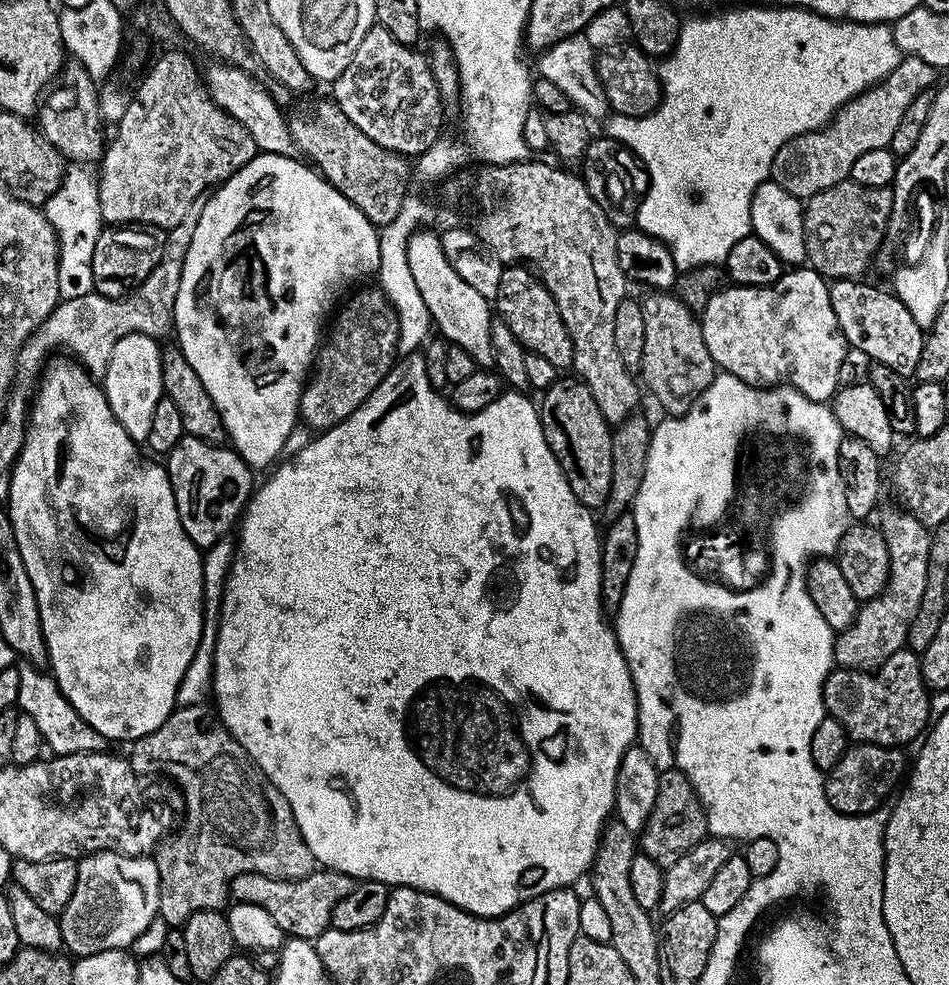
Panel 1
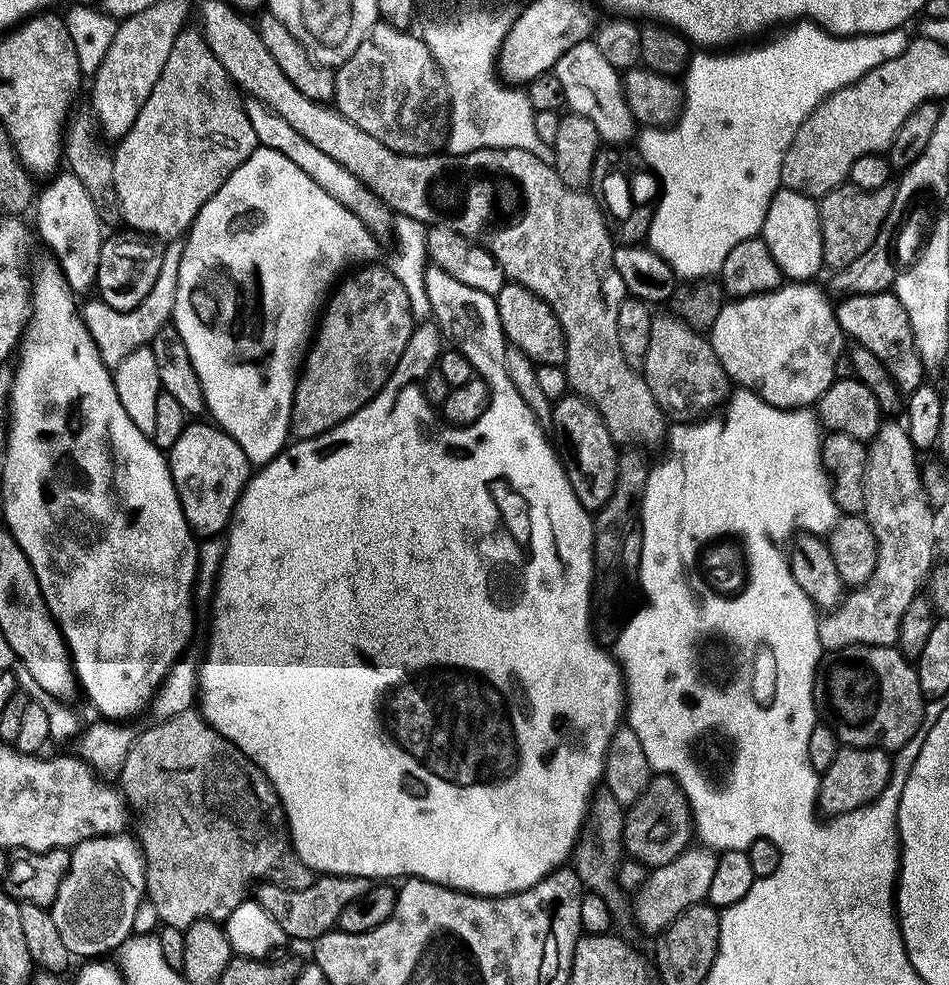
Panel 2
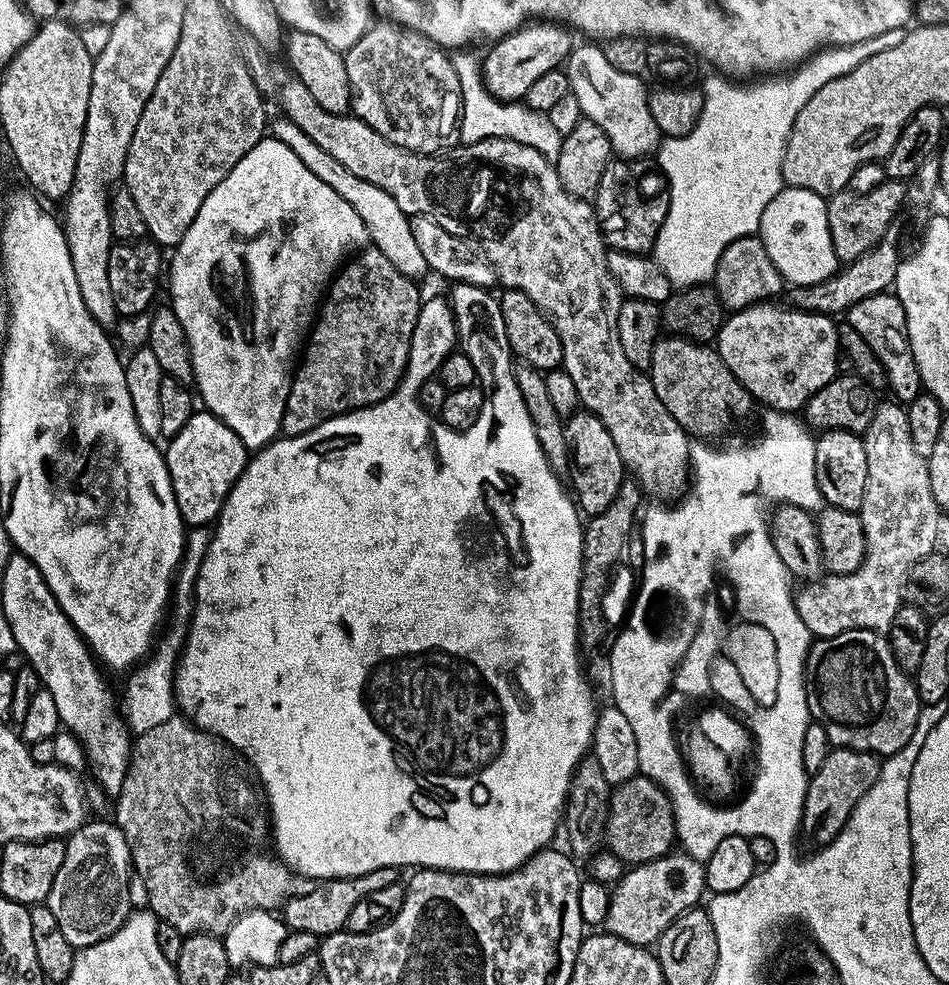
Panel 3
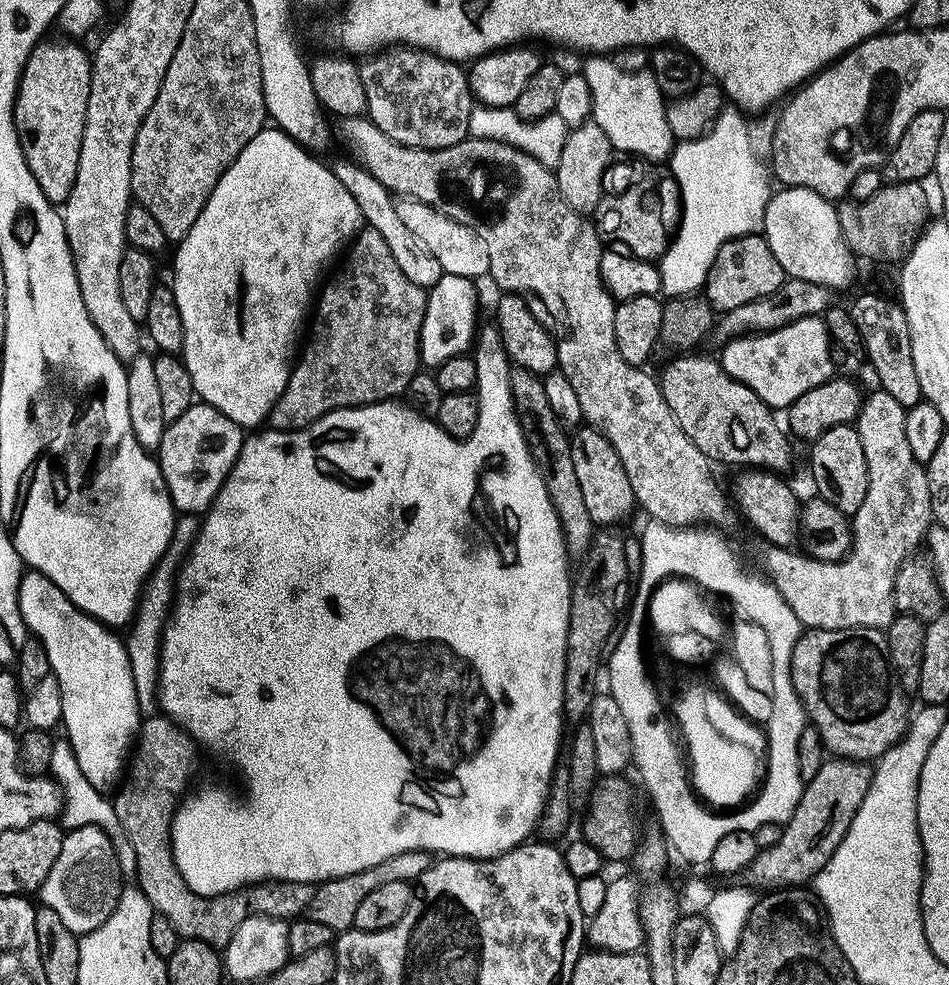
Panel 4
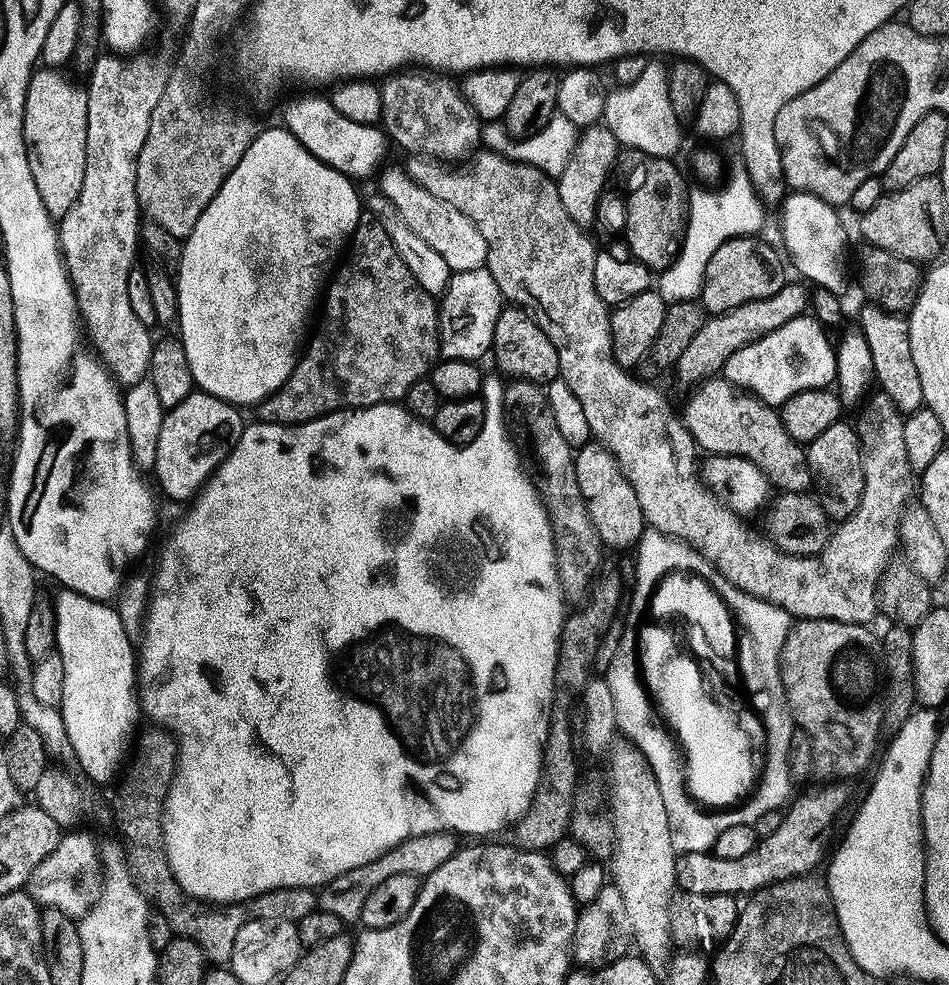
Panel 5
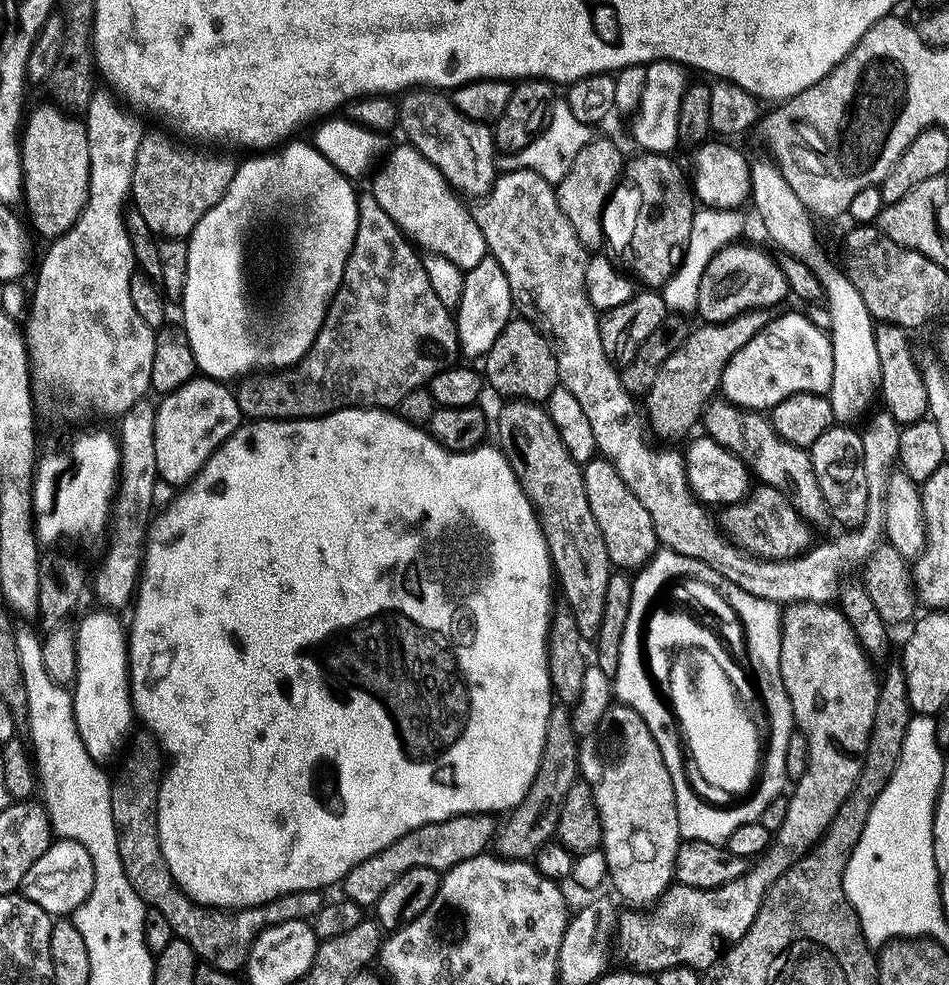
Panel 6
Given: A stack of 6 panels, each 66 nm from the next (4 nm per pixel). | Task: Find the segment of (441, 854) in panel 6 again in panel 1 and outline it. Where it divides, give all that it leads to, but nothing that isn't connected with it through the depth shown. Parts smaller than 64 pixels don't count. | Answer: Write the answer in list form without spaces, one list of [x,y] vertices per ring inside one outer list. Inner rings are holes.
[[[325,867],[297,880],[279,880],[266,874],[247,872],[238,874],[238,878],[228,883],[228,894],[235,903],[250,903],[266,910],[285,937],[314,942],[330,927],[334,906],[339,899],[346,898],[350,890],[354,890],[356,883],[357,881],[345,872],[333,872]]]

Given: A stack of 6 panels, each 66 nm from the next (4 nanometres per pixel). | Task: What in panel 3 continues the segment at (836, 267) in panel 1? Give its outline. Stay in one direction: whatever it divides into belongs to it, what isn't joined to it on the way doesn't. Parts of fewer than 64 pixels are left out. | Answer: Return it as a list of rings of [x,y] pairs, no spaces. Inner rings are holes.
[[[885,179],[878,190],[857,196],[851,191],[836,192],[828,200],[828,221],[837,256],[841,261],[851,262],[863,252],[869,252],[882,239],[884,232],[897,219],[896,211],[905,207],[905,181]]]

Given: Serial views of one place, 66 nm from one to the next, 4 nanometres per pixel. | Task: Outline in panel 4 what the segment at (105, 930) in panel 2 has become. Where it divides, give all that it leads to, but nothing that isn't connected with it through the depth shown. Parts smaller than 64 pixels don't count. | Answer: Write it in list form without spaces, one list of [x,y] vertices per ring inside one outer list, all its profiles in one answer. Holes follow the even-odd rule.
[[[82,826],[69,831],[62,842],[62,850],[46,882],[41,886],[38,900],[43,907],[54,910],[66,928],[78,938],[98,930],[118,906],[122,891],[122,875],[110,838],[98,826]]]

